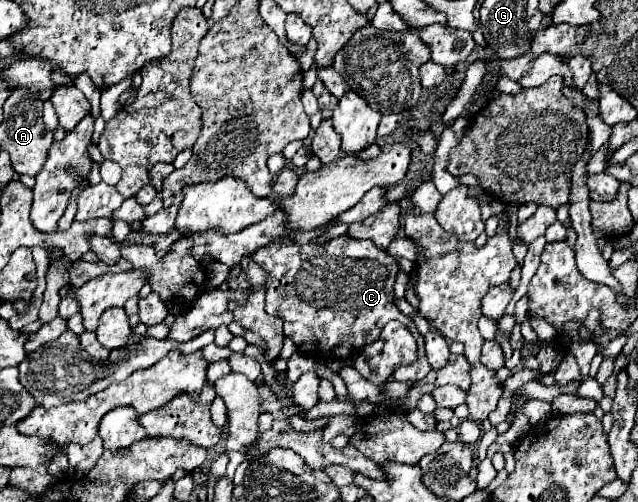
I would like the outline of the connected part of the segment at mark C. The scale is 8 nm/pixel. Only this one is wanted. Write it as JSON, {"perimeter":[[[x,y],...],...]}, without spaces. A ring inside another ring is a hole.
{"perimeter":[[[334,237],[326,243],[308,243],[308,245],[280,245],[280,243],[270,243],[266,247],[256,249],[252,255],[254,261],[266,271],[266,311],[274,317],[284,319],[284,337],[290,337],[296,347],[314,357],[314,359],[338,359],[338,361],[348,361],[352,359],[362,347],[370,345],[376,341],[380,335],[380,329],[396,319],[408,331],[416,337],[418,343],[418,361],[412,365],[402,365],[394,371],[396,381],[420,381],[424,379],[432,367],[426,359],[424,353],[424,337],[418,333],[410,317],[406,317],[396,305],[394,305],[394,279],[398,273],[398,261],[388,255],[386,251],[378,249],[372,241],[368,239],[352,239],[352,237]]]}

